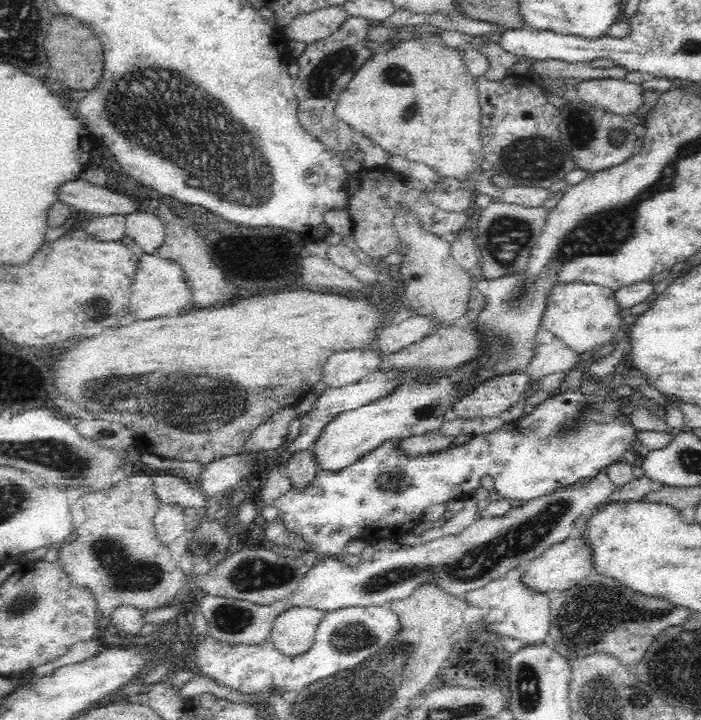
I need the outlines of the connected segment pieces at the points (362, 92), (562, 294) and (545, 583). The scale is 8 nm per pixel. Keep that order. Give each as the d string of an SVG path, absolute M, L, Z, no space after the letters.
M426 33L418 35L417 39L412 39L409 42L397 41L386 52L372 55L372 58L356 72L356 76L348 83L346 90L340 94L335 113L340 120L343 120L352 128L360 130L370 141L378 144L385 151L405 156L408 160L423 162L431 166L432 170L435 170L440 176L455 176L458 178L458 176L464 176L464 174L468 174L472 170L480 170L480 164L485 160L480 145L480 107L478 107L478 89L474 80L473 75L465 68L460 52L448 47L448 45L444 45L440 37Z
M578 281L552 286L544 302L546 308L541 317L542 326L578 352L601 347L610 342L612 334L618 328L623 327L620 321L622 313L616 307L612 296L611 289Z
M575 535L560 545L552 546L546 554L531 560L521 569L520 585L528 590L528 593L538 593L545 595L557 595L560 591L565 591L576 586L589 570L589 550L585 549L585 544L580 542L580 538Z

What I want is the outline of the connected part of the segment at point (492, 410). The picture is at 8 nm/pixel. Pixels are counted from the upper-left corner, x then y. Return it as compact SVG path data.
M517 371L493 375L476 382L462 394L453 414L460 416L498 417L501 412L522 400L526 388L526 373Z

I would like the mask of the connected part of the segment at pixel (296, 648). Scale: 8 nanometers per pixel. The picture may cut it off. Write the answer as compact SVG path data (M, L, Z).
M290 606L275 619L268 638L284 654L302 654L312 646L322 614L312 607Z

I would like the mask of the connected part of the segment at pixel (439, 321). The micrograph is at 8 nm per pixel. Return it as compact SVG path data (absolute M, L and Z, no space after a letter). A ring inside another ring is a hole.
M404 213L397 216L396 227L401 238L409 244L400 263L400 273L405 285L405 296L414 315L432 321L438 328L453 325L456 320L468 314L468 299L472 289L473 276L462 269L452 258L450 243L442 238L424 233L416 219L411 220Z

